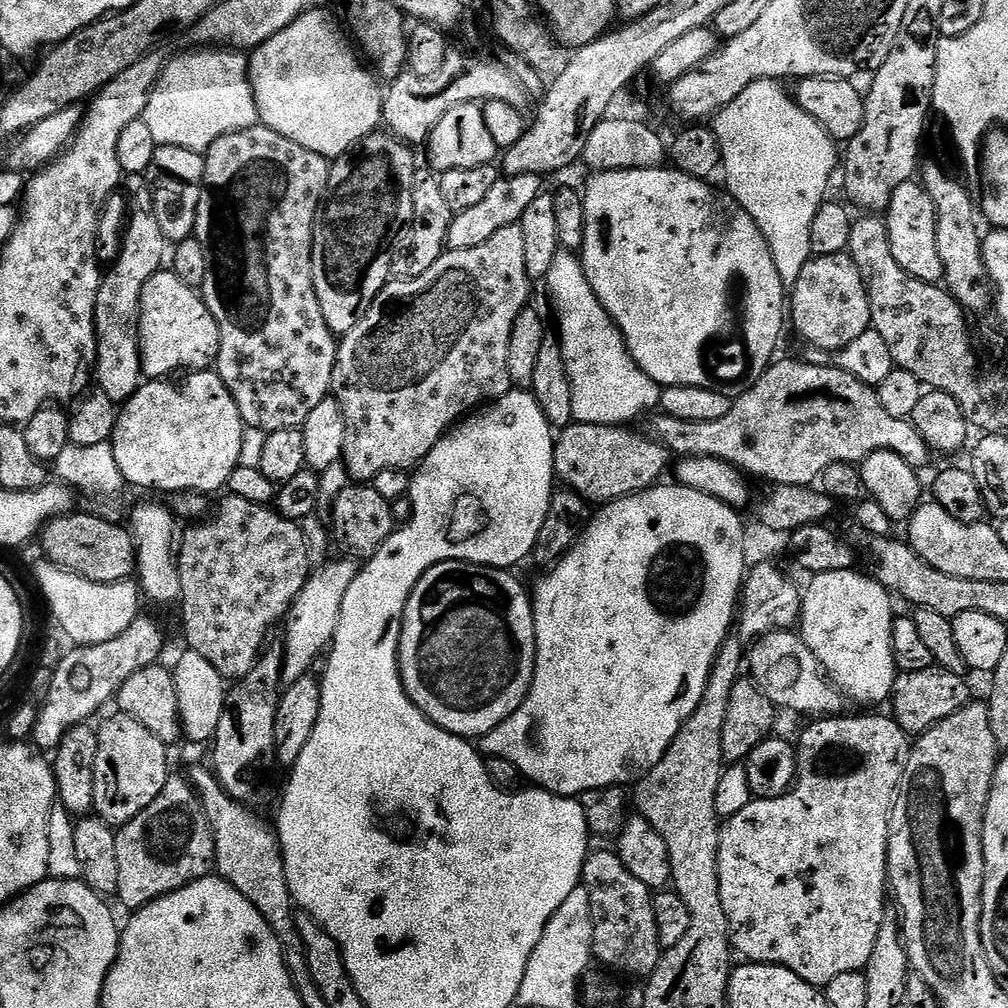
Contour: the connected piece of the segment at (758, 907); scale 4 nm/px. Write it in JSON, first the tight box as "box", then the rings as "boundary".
{"box":[718,714,910,986],"boundary":[[[837,714],[837,715],[835,715],[835,716],[833,716],[833,717],[831,717],[831,718],[816,718],[816,719],[813,719],[813,720],[812,720],[812,721],[811,721],[811,723],[809,723],[809,724],[812,724],[812,725],[810,725],[810,726],[809,726],[809,728],[808,728],[808,729],[806,729],[806,730],[805,730],[805,732],[804,732],[804,733],[802,733],[802,734],[801,734],[801,736],[800,736],[800,744],[799,744],[799,743],[797,743],[797,744],[796,744],[796,745],[795,745],[795,749],[796,749],[796,774],[797,774],[797,777],[796,777],[796,783],[795,783],[795,784],[793,784],[793,785],[792,785],[792,787],[791,787],[791,788],[789,788],[789,789],[788,789],[788,791],[787,791],[787,792],[785,792],[785,793],[784,793],[784,795],[783,795],[783,796],[779,796],[779,797],[778,797],[778,798],[774,798],[774,799],[773,799],[773,800],[757,800],[757,799],[753,799],[753,800],[752,800],[752,802],[751,802],[751,803],[750,803],[750,804],[748,804],[748,805],[747,805],[747,806],[746,806],[746,807],[745,807],[745,808],[744,808],[744,809],[742,809],[742,810],[739,810],[739,811],[738,811],[738,814],[734,814],[734,815],[733,815],[733,816],[732,816],[732,817],[730,817],[730,818],[728,818],[728,819],[725,819],[725,820],[724,820],[724,821],[723,821],[723,823],[721,823],[721,826],[720,826],[720,841],[719,841],[719,842],[718,842],[718,886],[719,886],[719,887],[720,887],[720,893],[721,893],[721,894],[722,894],[722,910],[726,910],[726,922],[727,922],[727,923],[728,923],[728,939],[729,939],[729,941],[730,941],[730,943],[731,943],[731,945],[732,945],[732,947],[733,947],[733,949],[735,949],[735,951],[736,951],[736,952],[737,952],[737,953],[739,953],[739,955],[740,955],[740,952],[741,952],[741,954],[742,954],[742,955],[744,955],[744,957],[743,957],[743,959],[744,959],[744,960],[745,960],[745,961],[748,961],[748,962],[751,962],[751,963],[753,963],[753,964],[781,964],[781,966],[782,966],[782,967],[783,967],[783,968],[788,968],[788,969],[790,969],[790,970],[791,970],[791,972],[793,972],[793,973],[794,973],[794,974],[798,974],[798,978],[802,978],[802,979],[803,979],[803,980],[805,980],[805,981],[806,981],[806,983],[807,983],[807,984],[811,984],[811,985],[813,985],[813,986],[823,986],[823,985],[826,985],[826,984],[829,984],[829,983],[830,983],[830,981],[831,981],[831,980],[833,980],[833,979],[834,979],[834,978],[835,978],[835,976],[836,976],[836,975],[838,975],[838,974],[850,974],[850,973],[851,973],[851,972],[859,972],[859,971],[861,971],[861,970],[864,970],[864,969],[867,969],[867,967],[868,967],[868,963],[869,963],[869,962],[870,962],[870,954],[874,954],[874,942],[878,942],[878,930],[879,930],[879,929],[880,929],[880,927],[881,927],[881,926],[882,926],[882,922],[883,922],[883,921],[884,921],[884,913],[885,913],[885,911],[886,911],[886,905],[884,905],[884,892],[885,892],[885,896],[886,896],[886,889],[887,889],[887,888],[888,888],[888,887],[889,887],[889,883],[888,883],[888,823],[889,823],[889,822],[890,822],[890,818],[891,818],[891,817],[892,817],[892,805],[893,805],[893,803],[894,803],[894,801],[895,801],[895,798],[896,798],[896,794],[897,794],[897,792],[899,792],[899,790],[900,790],[900,776],[901,776],[901,774],[902,774],[902,773],[904,773],[904,767],[905,767],[905,766],[906,766],[906,762],[907,762],[907,761],[908,761],[908,753],[909,753],[909,751],[910,751],[910,736],[909,736],[909,733],[906,733],[906,732],[903,732],[903,730],[901,730],[901,729],[900,729],[900,728],[899,728],[899,726],[898,726],[898,725],[896,725],[896,722],[895,722],[895,720],[893,720],[893,719],[892,719],[892,717],[891,717],[891,715],[888,715],[888,714],[884,714],[884,716],[848,716],[848,715],[849,715],[849,714]]]}

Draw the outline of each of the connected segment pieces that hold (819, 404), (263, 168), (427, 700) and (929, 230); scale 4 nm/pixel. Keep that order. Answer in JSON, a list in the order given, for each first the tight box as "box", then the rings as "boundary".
[{"box":[651,359,930,486],"boundary":[[[803,359],[780,360],[768,365],[768,369],[745,392],[733,399],[730,410],[718,422],[682,422],[673,416],[656,414],[652,420],[651,435],[677,457],[709,456],[730,462],[749,477],[768,480],[769,485],[812,486],[819,481],[826,466],[838,462],[859,465],[870,454],[878,450],[890,450],[917,470],[928,464],[930,450],[912,425],[911,419],[894,418],[882,406],[879,391],[873,385],[854,378],[846,370],[831,363],[810,364]]]},{"box":[194,126,338,432],"boundary":[[[263,126],[238,130],[234,134],[225,134],[211,144],[204,157],[204,189],[198,202],[198,218],[194,238],[202,242],[202,250],[206,250],[206,282],[202,289],[204,303],[210,314],[220,327],[220,353],[216,356],[214,371],[220,375],[222,382],[230,390],[238,410],[242,414],[245,425],[263,432],[274,430],[303,429],[306,418],[318,407],[318,402],[329,399],[332,391],[332,375],[336,365],[336,349],[338,337],[330,330],[318,302],[318,294],[314,290],[314,266],[312,265],[312,239],[316,225],[316,213],[324,198],[328,185],[329,161],[325,157],[314,154],[308,148],[298,146],[298,142],[290,142],[282,134]]]},{"box":[398,560,536,738],"boundary":[[[467,560],[442,562],[434,565],[430,570],[426,570],[426,574],[414,586],[408,599],[408,605],[404,611],[404,625],[400,628],[398,653],[400,680],[404,684],[404,692],[412,699],[414,706],[418,706],[418,710],[422,710],[422,714],[426,714],[426,718],[430,718],[430,722],[434,722],[442,730],[455,736],[483,738],[486,734],[490,734],[490,730],[494,730],[494,726],[506,722],[506,718],[510,718],[510,714],[514,714],[514,710],[518,710],[518,706],[522,706],[532,685],[536,669],[536,623],[532,613],[533,597],[530,595],[529,589],[527,592],[512,575],[511,571],[485,568],[482,564],[470,564]]]},{"box":[886,182,944,284],"boundary":[[[909,182],[898,186],[890,198],[886,219],[890,234],[890,250],[894,250],[894,258],[898,258],[898,266],[902,266],[906,274],[922,282],[940,284],[944,279],[944,271],[942,258],[938,258],[934,202],[930,202],[930,194],[926,194],[923,184]]]}]

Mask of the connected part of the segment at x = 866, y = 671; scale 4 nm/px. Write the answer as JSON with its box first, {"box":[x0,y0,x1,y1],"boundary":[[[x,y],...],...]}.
{"box":[798,569,898,704],"boundary":[[[844,569],[834,570],[833,573],[818,573],[811,577],[808,589],[803,589],[803,600],[801,602],[801,610],[798,621],[798,635],[806,642],[806,646],[814,654],[814,658],[818,658],[818,662],[823,666],[829,680],[844,693],[849,701],[861,700],[864,704],[880,704],[889,699],[894,690],[894,682],[898,675],[898,669],[894,662],[894,646],[892,645],[892,622],[894,619],[894,611],[892,612],[893,593],[889,592],[883,584],[879,584],[877,580],[872,579],[871,575],[858,572],[859,570]]]}

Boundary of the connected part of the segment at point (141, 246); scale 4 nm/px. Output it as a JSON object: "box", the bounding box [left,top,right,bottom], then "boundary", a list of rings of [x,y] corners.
{"box":[94,194,166,402],"boundary":[[[144,194],[136,200],[137,212],[133,214],[128,229],[124,232],[124,245],[120,248],[120,257],[116,260],[112,272],[105,271],[100,281],[98,298],[96,299],[96,363],[94,365],[95,387],[106,394],[106,398],[123,402],[140,389],[142,369],[140,367],[140,299],[146,282],[154,273],[161,271],[166,264],[166,241],[158,226],[158,218],[152,213],[152,197]]]}

